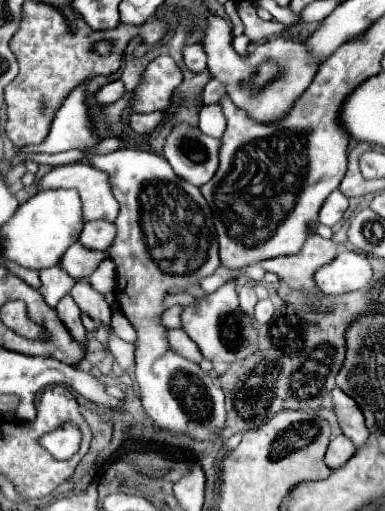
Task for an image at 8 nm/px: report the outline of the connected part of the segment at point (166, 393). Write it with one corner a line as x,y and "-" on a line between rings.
86,82
76,86
60,104
60,108
54,114
56,118
52,120
50,134
48,138
38,144
38,146
24,146
20,152
24,154
34,154
34,152
44,152
44,154
54,154
54,152
64,152
64,150
82,150
86,158
90,160
92,166
100,168
102,172
110,174
112,180
112,192
120,204
120,214
116,218
118,226
118,236
114,238
114,244
110,248
110,260
116,264
116,274
118,274
118,286
116,286
116,302
122,310
122,314
130,320
130,324
136,328
136,382
140,388
140,398
142,406
148,412
148,416
158,424
168,430
178,430
186,432
192,438
206,440
206,438
216,438
220,436
220,430
226,420
226,410
224,410
224,392
222,388
206,374
202,368
184,356
176,354
170,344
168,344
168,328
162,324
162,314
166,312
164,300
174,294
174,290
184,292
190,286
198,286
202,278
214,274
214,270
220,266
218,258
218,238
212,222
212,212
200,190
186,180
178,178
170,164
160,158
158,154
152,152
142,152
142,150
114,150
108,154
96,154
94,148
100,144
100,136
92,128
92,116
88,114
88,102
86,102

